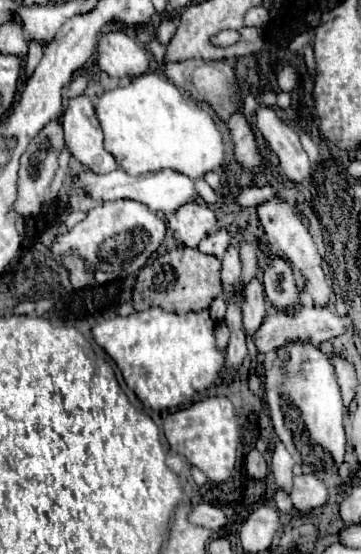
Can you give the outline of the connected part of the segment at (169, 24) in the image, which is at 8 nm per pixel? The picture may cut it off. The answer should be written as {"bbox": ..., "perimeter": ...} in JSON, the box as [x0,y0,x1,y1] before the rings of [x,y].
{"bbox":[155,21,177,43],"perimeter":[[[163,21],[163,23],[157,27],[157,31],[155,31],[157,41],[161,41],[161,43],[169,43],[171,37],[173,37],[173,33],[175,33],[175,27],[177,27],[175,21]]]}

